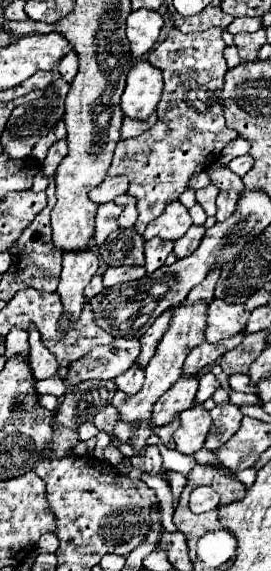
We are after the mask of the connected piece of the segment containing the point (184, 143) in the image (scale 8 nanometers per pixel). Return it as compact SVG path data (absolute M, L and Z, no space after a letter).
M171 29L167 39L159 43L147 57L163 71L163 95L157 105L159 121L151 131L135 137L123 139L115 147L113 163L109 175L125 175L129 179L129 195L137 199L139 217L135 231L143 235L149 221L159 217L171 199L187 189L189 177L193 173L205 171L213 165L223 147L239 137L235 129L229 129L223 119L223 101L219 97L223 87L223 75L227 63L223 61L225 43L221 39L223 29L209 29L199 33L181 33Z

